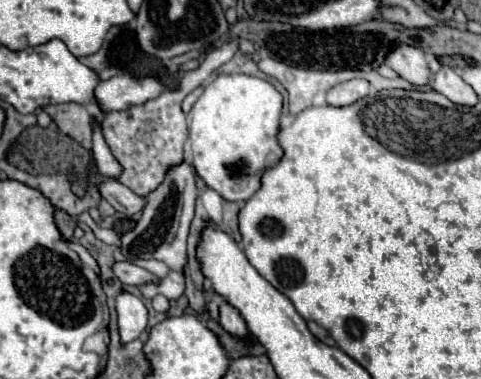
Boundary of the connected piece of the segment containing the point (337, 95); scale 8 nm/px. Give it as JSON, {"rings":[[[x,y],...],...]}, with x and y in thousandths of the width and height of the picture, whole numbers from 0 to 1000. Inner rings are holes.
{"rings":[[[730,208],[730,214],[713,214],[696,224],[680,245],[680,272],[696,282],[713,282],[713,277],[730,277],[755,261],[763,245],[767,245],[767,219],[759,208]]]}

